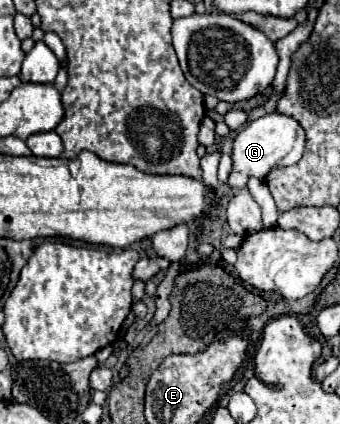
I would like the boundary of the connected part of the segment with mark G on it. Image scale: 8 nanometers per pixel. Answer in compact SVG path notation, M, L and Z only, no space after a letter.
M269 112L253 122L249 122L233 142L233 170L229 176L231 188L243 188L247 184L247 178L257 176L265 178L273 168L279 166L293 166L301 160L305 150L305 130L293 116L285 116L279 112Z

